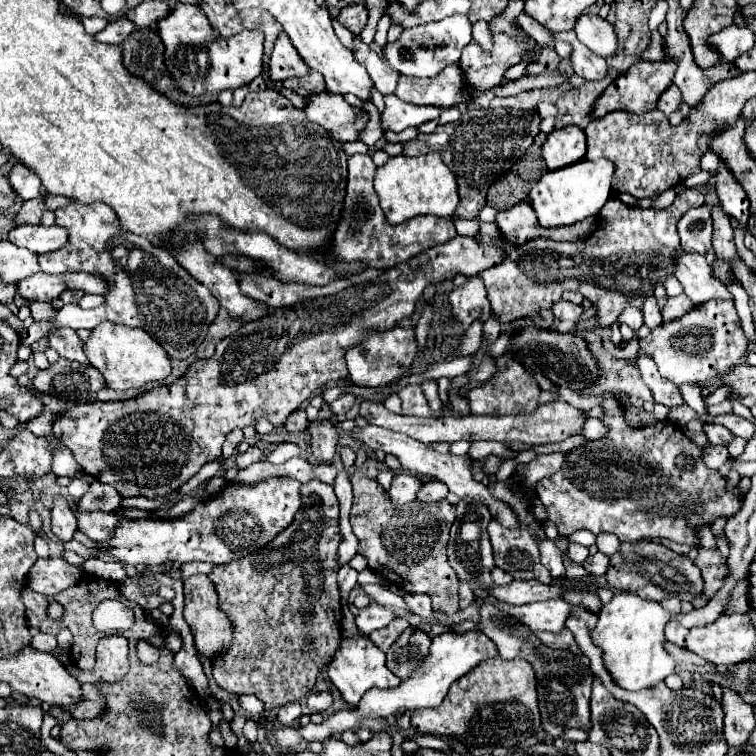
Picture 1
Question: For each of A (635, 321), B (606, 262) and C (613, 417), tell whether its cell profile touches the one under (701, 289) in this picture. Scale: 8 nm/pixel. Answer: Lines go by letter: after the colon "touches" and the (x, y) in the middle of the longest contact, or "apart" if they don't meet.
A: apart
B: touches (676, 262)
C: apart

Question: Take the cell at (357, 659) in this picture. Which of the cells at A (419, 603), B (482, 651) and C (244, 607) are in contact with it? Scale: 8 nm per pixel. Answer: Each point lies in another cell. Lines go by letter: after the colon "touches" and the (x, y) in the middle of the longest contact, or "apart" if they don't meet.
A: apart
B: touches (375, 688)
C: touches (336, 651)

